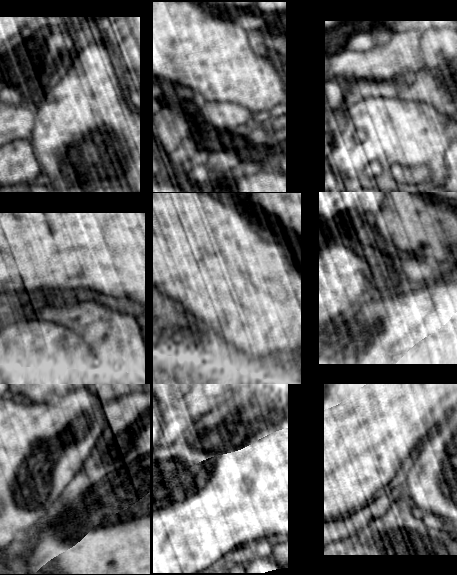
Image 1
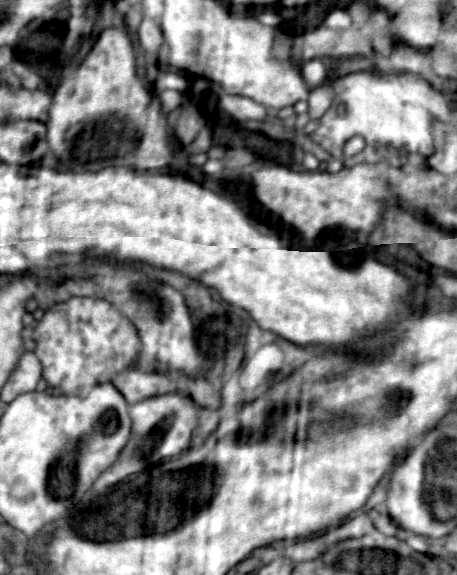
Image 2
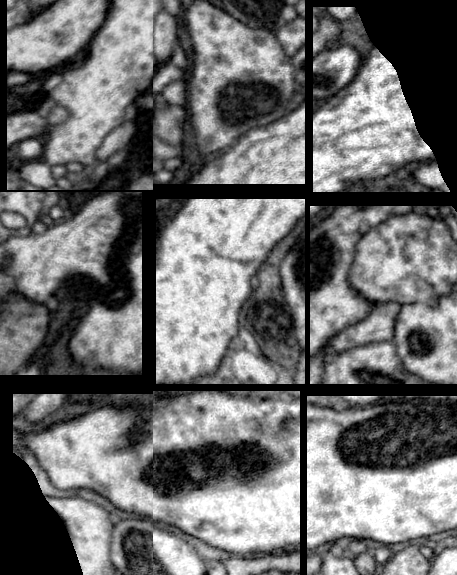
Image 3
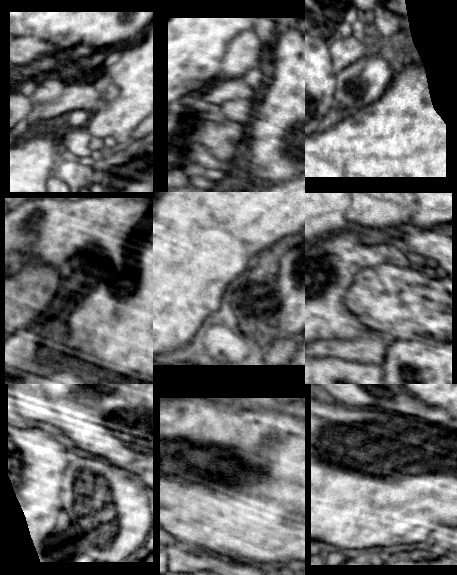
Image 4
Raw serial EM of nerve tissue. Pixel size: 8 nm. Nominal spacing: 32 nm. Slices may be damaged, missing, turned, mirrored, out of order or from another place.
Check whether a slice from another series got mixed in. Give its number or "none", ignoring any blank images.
none

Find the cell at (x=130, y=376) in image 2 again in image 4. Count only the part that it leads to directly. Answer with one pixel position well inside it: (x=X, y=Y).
(x=366, y=352)

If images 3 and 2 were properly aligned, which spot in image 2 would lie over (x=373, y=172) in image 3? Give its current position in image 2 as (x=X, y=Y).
(x=67, y=253)

